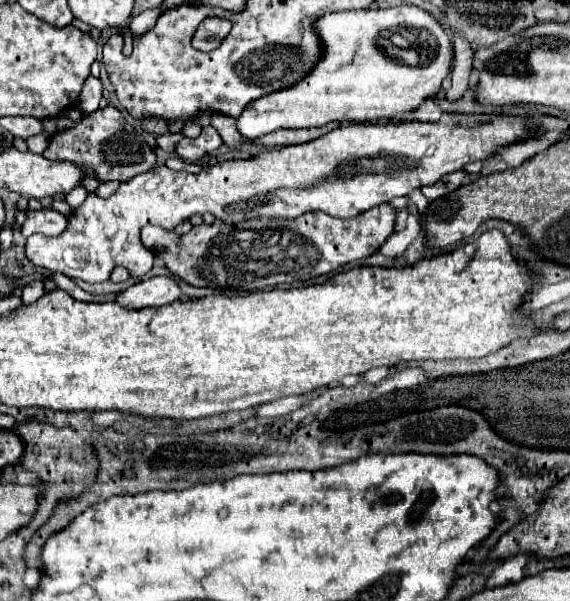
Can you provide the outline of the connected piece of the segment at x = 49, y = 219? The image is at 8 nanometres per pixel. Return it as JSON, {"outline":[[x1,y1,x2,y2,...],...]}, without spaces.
{"outline":[[41,208,41,210,25,210,27,218,21,226,21,232,25,238,31,234,45,234,45,236,59,236,63,232,63,226,67,226,67,220,63,214,51,210,51,208]]}

